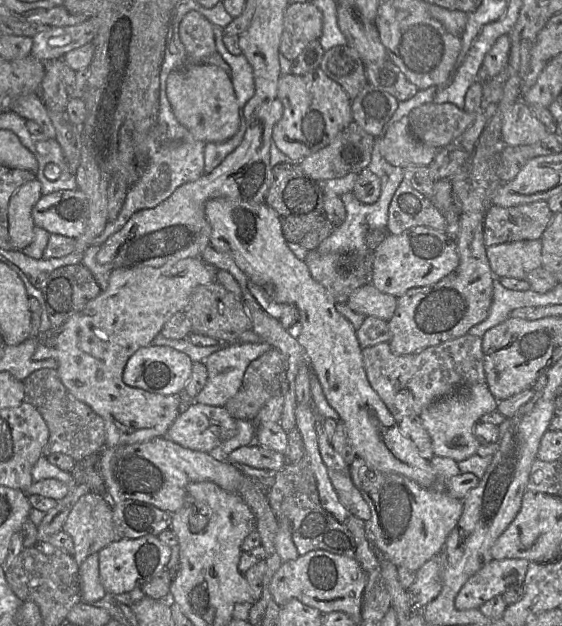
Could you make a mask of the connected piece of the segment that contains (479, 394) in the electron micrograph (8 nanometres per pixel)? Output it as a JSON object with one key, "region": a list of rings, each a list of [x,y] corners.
{"region":[[[482,383],[461,388],[427,406],[421,412],[420,419],[431,437],[434,454],[456,462],[477,454],[480,444],[474,435],[474,426],[485,413],[496,411],[498,402],[487,384]]]}

